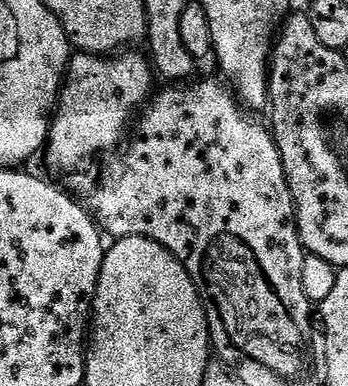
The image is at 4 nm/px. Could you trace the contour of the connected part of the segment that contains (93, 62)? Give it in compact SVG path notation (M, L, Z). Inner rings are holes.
M78 52L71 57L50 124L50 137L44 147L46 166L52 173L70 174L97 154L105 150L117 151L123 145L128 127L135 121L140 108L147 105L156 79L151 63L143 55L142 59L138 54L126 53L130 52L117 56Z

